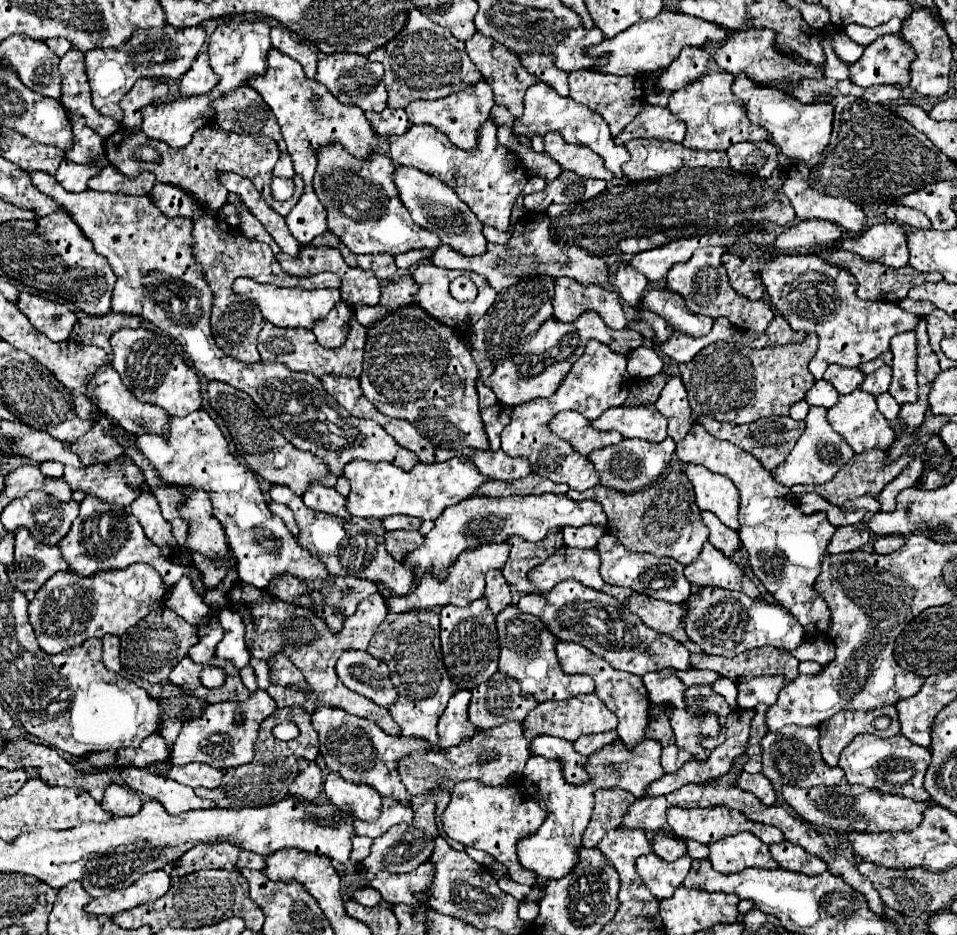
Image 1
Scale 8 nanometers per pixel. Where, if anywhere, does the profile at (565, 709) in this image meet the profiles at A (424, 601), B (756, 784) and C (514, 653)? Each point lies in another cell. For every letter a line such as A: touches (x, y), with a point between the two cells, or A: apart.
A: apart
B: apart
C: touches (566, 699)

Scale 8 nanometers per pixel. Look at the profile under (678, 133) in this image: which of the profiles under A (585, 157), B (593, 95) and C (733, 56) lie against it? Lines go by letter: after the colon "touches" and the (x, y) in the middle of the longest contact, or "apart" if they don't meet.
A: apart
B: touches (632, 121)
C: apart

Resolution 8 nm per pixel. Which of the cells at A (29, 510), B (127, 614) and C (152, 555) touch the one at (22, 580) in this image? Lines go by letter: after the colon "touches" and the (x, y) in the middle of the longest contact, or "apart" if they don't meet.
A: touches (34, 537)
B: touches (48, 579)
C: touches (63, 556)

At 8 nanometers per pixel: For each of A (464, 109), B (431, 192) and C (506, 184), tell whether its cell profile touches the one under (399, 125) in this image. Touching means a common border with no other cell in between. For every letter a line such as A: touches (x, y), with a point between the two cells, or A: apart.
A: touches (407, 115)
B: apart
C: touches (400, 134)

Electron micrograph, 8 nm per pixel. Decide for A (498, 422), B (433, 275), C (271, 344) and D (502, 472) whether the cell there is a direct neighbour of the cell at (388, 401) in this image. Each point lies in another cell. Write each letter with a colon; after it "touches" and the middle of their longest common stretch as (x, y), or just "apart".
A: touches (484, 429)
B: touches (436, 318)
C: touches (364, 352)
D: touches (475, 448)

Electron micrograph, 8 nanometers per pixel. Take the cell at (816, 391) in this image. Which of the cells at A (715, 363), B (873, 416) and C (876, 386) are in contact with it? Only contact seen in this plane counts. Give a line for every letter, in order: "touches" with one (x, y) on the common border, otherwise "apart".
A: touches (809, 388)
B: touches (835, 402)
C: apart

